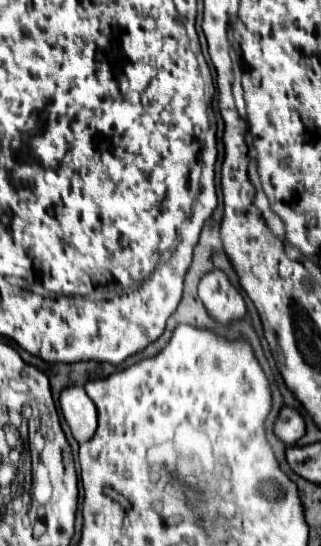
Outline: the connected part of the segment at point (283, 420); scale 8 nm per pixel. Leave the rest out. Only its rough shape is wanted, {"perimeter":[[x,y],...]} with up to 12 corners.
{"perimeter":[[283,406],[273,432],[283,444],[295,444],[305,434],[297,410]]}

